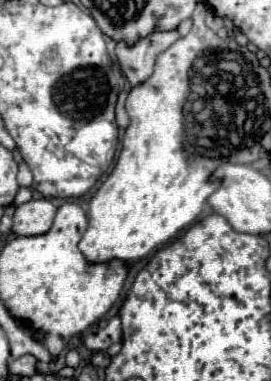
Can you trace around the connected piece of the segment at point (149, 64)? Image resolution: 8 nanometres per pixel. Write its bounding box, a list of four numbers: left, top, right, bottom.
[117,31,179,87]

